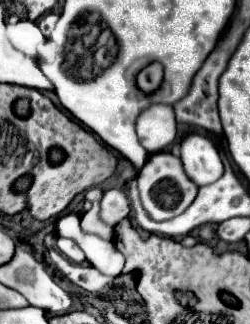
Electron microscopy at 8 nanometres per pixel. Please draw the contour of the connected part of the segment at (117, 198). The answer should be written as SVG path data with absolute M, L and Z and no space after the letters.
M109 189L105 191L103 199L101 199L101 211L99 217L107 223L107 225L117 225L121 219L125 219L129 215L131 207L129 207L129 199L121 189Z

